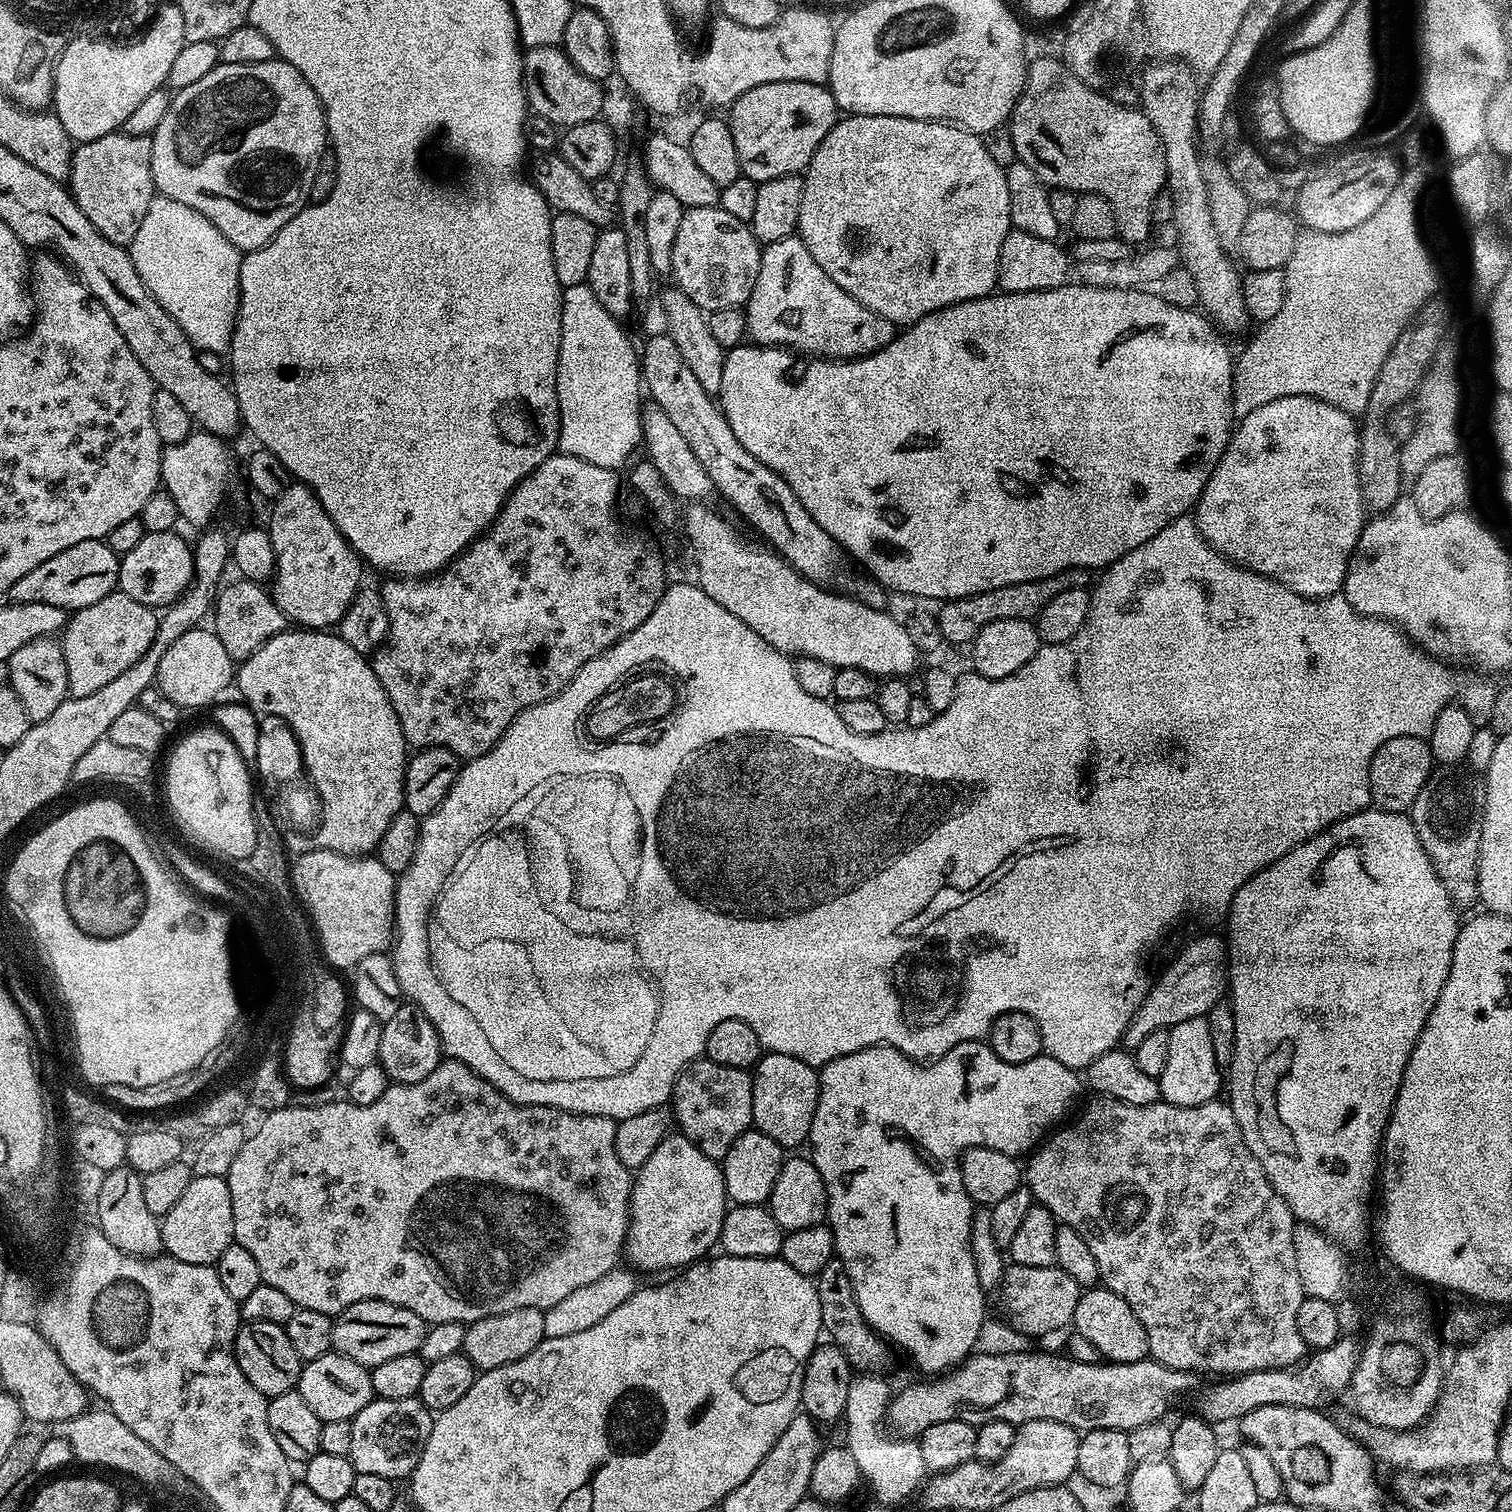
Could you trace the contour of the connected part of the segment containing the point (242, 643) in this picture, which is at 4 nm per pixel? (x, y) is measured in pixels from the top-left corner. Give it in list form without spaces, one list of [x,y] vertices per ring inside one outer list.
[[[236,578],[233,584],[227,584],[219,589],[216,597],[214,631],[232,661],[242,662],[247,656],[254,654],[254,650],[264,645],[265,640],[285,631],[286,621],[282,610],[278,610],[278,606],[272,601],[267,587],[261,586],[257,581],[243,578]]]

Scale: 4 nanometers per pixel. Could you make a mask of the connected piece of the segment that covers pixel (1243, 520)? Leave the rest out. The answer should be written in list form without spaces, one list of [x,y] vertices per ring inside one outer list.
[[[1287,396],[1278,398],[1274,402],[1266,402],[1262,406],[1251,409],[1244,421],[1239,421],[1233,431],[1232,440],[1227,450],[1220,456],[1212,470],[1212,475],[1204,484],[1204,491],[1200,494],[1200,503],[1194,509],[1194,518],[1200,526],[1200,532],[1208,539],[1217,551],[1223,553],[1237,564],[1260,572],[1263,576],[1270,576],[1273,580],[1284,584],[1303,596],[1319,598],[1321,596],[1335,596],[1344,587],[1344,579],[1348,576],[1348,569],[1352,566],[1352,557],[1357,555],[1360,547],[1360,536],[1364,533],[1366,515],[1364,516],[1364,492],[1360,489],[1360,464],[1362,468],[1362,440],[1360,442],[1360,428],[1356,425],[1357,417],[1329,400],[1319,400],[1317,396]]]

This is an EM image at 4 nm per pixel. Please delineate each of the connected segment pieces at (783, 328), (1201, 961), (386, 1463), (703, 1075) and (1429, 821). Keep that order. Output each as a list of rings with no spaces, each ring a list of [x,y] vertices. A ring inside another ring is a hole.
[[[796,234],[763,245],[754,269],[752,287],[748,290],[744,322],[747,335],[757,345],[779,346],[796,354],[805,352],[805,357],[808,358],[870,356],[894,339],[894,326],[891,322],[859,304],[855,298],[845,294],[830,277],[825,276],[822,266],[814,262]]]
[[[1200,936],[1192,940],[1172,961],[1168,969],[1149,987],[1142,1006],[1134,1014],[1130,1026],[1124,1031],[1123,1047],[1134,1050],[1142,1042],[1142,1038],[1150,1038],[1150,1034],[1162,1032],[1178,1022],[1186,1022],[1186,1018],[1207,1017],[1214,1005],[1221,1003],[1228,982],[1228,945],[1225,937]]]
[[[417,1397],[381,1400],[373,1398],[357,1416],[353,1416],[350,1459],[357,1472],[379,1474],[397,1482],[411,1477],[418,1458],[430,1438],[433,1413]]]
[[[693,1060],[672,1085],[670,1116],[679,1135],[688,1139],[702,1155],[723,1161],[730,1146],[753,1127],[752,1078],[743,1068],[718,1066],[713,1060]]]
[[[1452,770],[1449,776],[1433,774],[1410,809],[1412,825],[1418,830],[1422,848],[1430,858],[1442,886],[1457,906],[1476,904],[1478,890],[1478,858],[1482,846],[1484,821],[1484,782],[1479,775]]]

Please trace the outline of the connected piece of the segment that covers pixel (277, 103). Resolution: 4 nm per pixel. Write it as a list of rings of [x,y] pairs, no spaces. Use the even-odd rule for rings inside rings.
[[[279,58],[257,64],[219,63],[204,78],[191,83],[190,86],[186,86],[173,95],[170,110],[166,110],[166,118],[158,122],[156,131],[152,133],[150,139],[152,142],[152,183],[155,191],[166,198],[174,198],[174,202],[183,202],[185,206],[190,206],[190,210],[198,210],[198,214],[214,222],[214,226],[218,226],[218,230],[222,230],[222,234],[231,244],[240,249],[241,253],[253,252],[255,248],[261,248],[263,244],[270,242],[270,238],[274,238],[274,234],[278,234],[278,230],[282,230],[282,226],[286,226],[286,222],[290,222],[294,214],[298,214],[305,208],[310,200],[310,186],[314,182],[318,162],[330,144],[328,127],[324,121],[324,107],[320,104],[318,94],[314,94],[310,82],[306,82],[306,78],[302,78],[302,74],[294,70],[294,66],[290,66]]]

